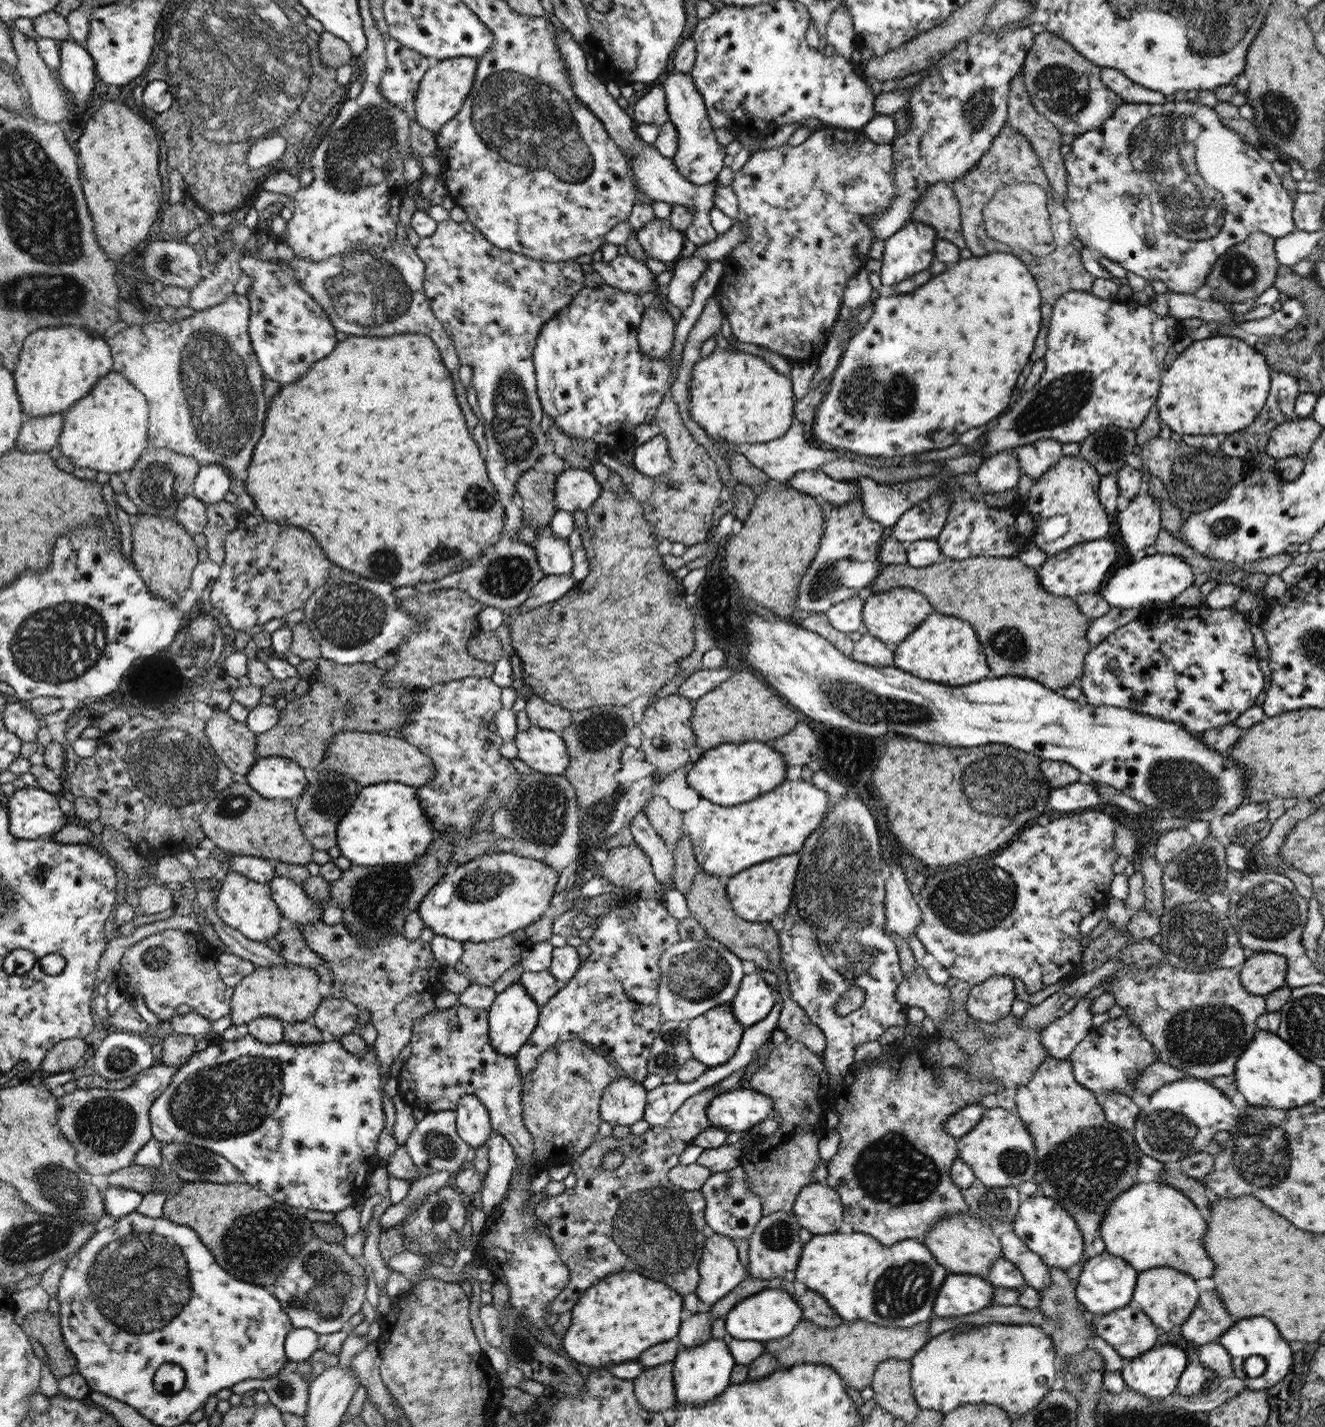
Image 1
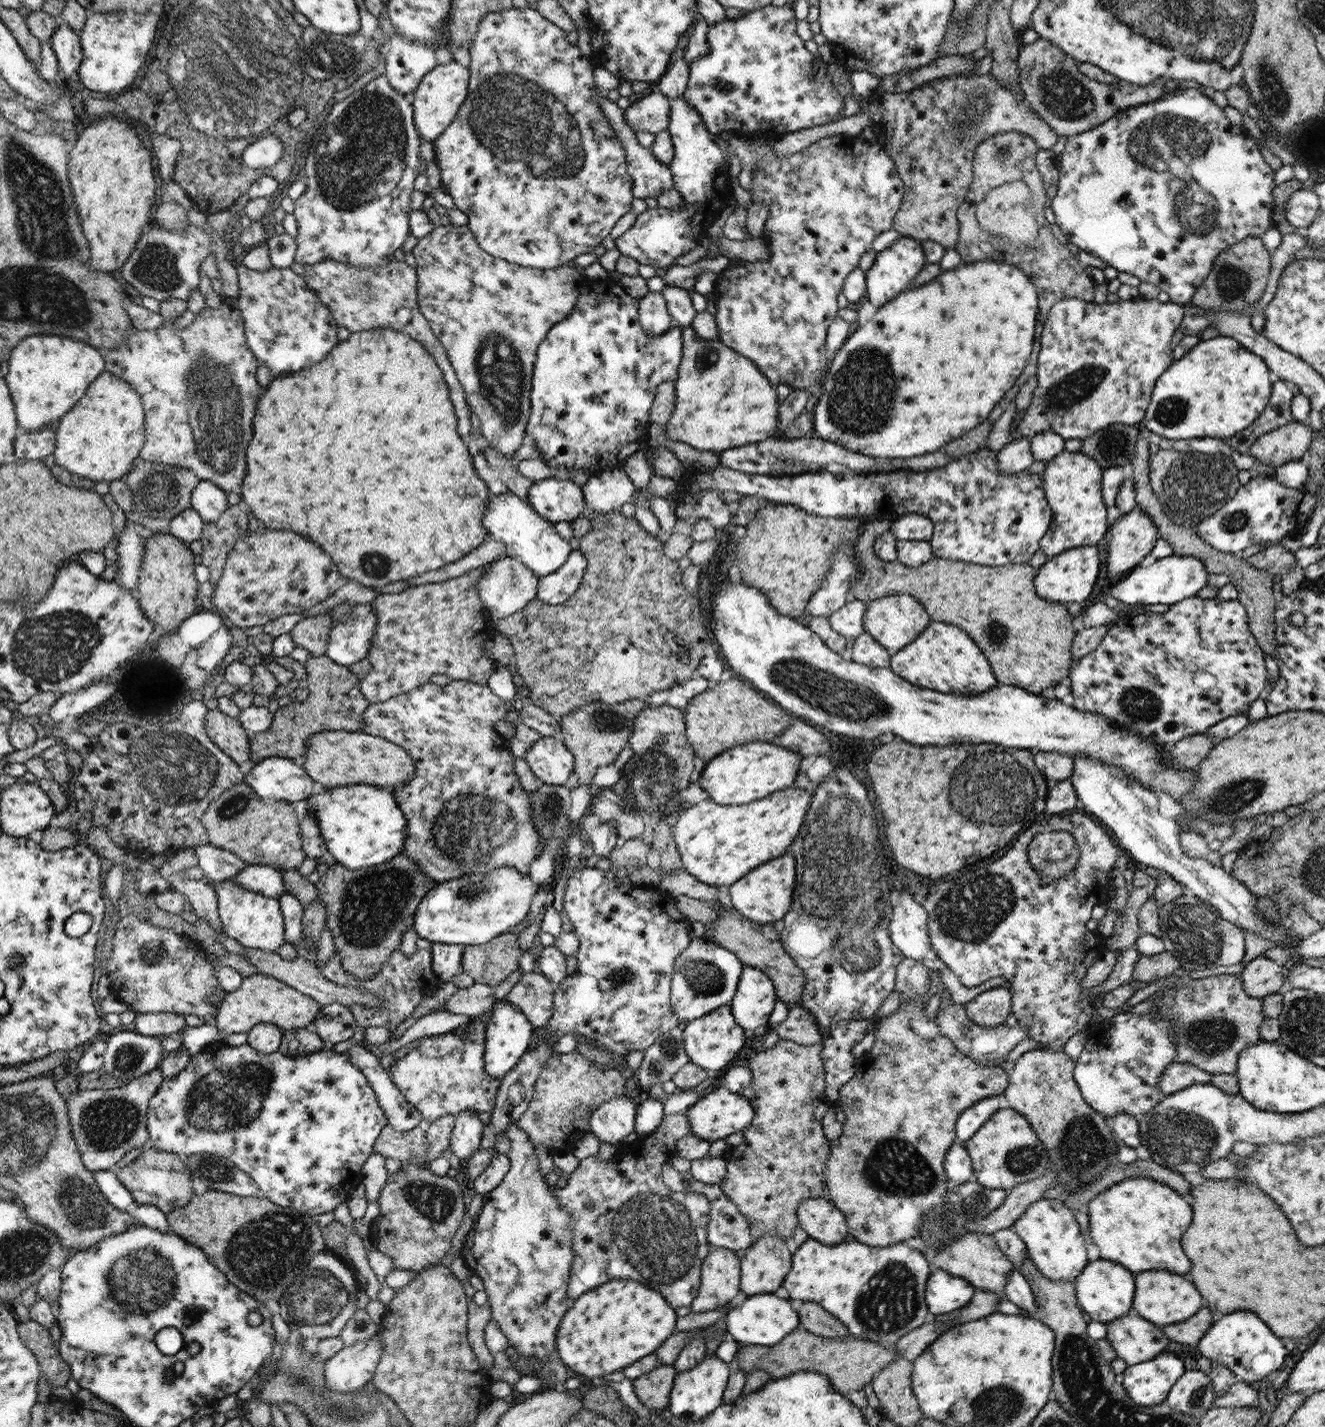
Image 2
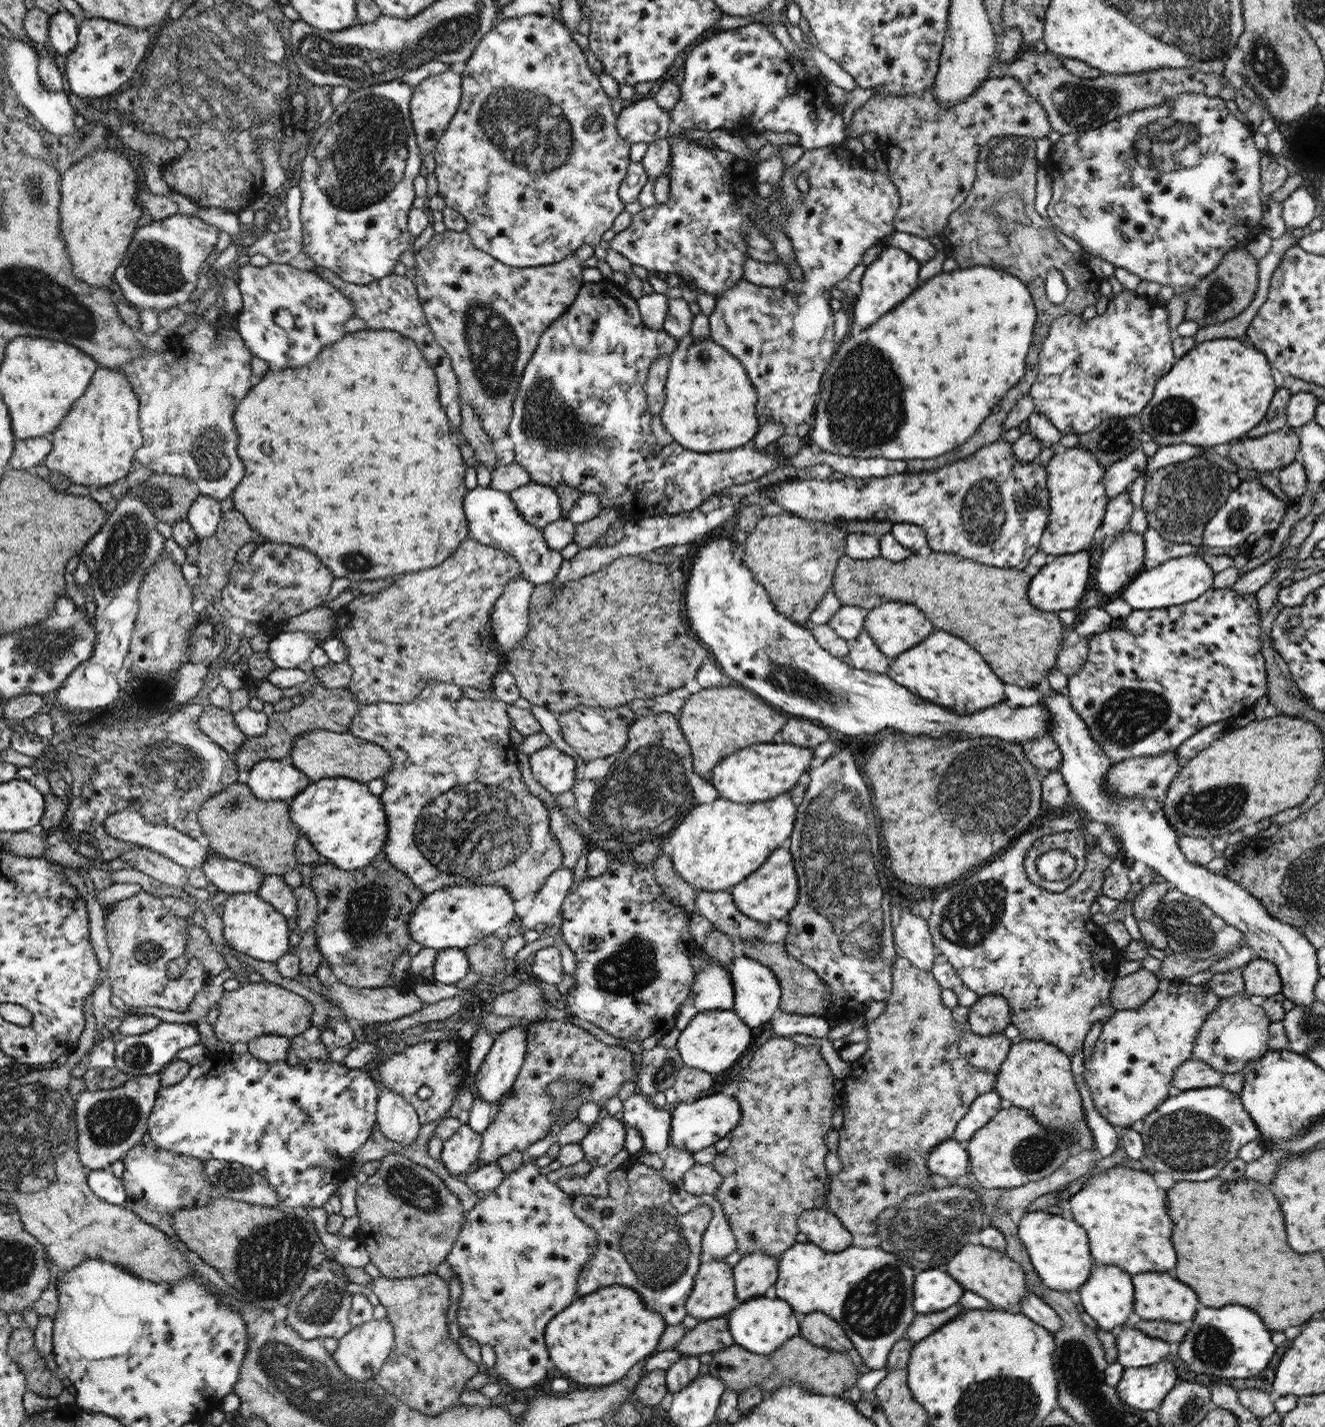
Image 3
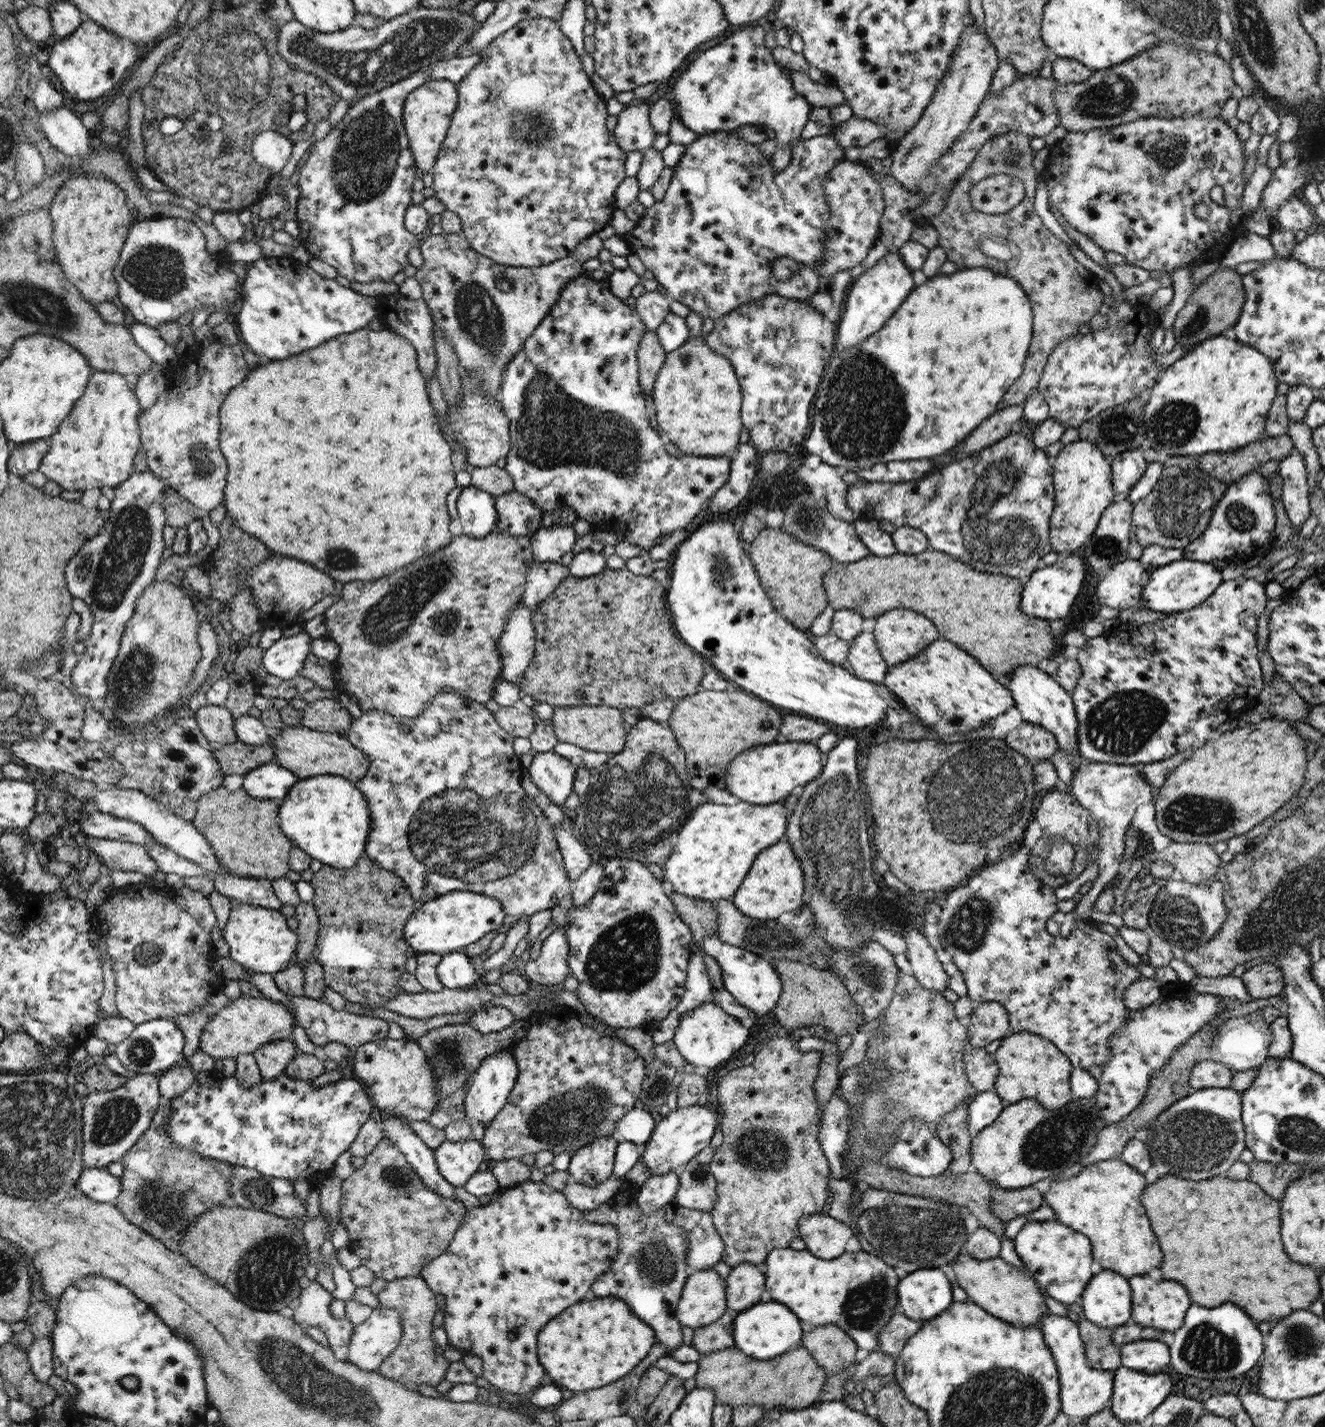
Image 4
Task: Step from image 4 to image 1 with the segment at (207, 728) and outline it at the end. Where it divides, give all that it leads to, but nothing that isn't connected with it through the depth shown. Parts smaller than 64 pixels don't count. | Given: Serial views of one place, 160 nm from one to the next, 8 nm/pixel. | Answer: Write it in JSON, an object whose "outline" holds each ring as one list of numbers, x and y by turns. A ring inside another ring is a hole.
{"outline":[[216,711,216,716,208,722,208,736,216,744,216,752,224,756,224,764,241,781,256,762,258,734,252,732,245,723,233,718,227,711]]}

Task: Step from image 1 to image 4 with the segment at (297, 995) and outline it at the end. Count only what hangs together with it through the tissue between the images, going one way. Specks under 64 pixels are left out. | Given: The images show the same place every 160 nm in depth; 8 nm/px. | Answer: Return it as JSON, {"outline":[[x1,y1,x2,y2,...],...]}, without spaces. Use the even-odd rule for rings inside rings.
{"outline":[[240,996,221,1008,205,1026,198,1049,207,1052,214,1059,236,1059,240,1054,253,1054,264,1044,290,1039,295,1032,296,1023,298,1020,291,1015,290,1008,279,1001,266,997]]}

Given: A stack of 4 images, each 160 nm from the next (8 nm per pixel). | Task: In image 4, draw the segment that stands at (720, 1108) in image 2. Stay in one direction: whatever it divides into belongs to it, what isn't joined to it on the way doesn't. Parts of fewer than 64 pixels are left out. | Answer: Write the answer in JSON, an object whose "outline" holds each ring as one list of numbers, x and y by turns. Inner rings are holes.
{"outline":[[696,1104,686,1108,678,1108,670,1111,652,1131,651,1139,641,1147,641,1161,652,1174,668,1174,672,1171,681,1170,688,1161,694,1160,695,1156,710,1144,710,1140,720,1124,721,1114,718,1113,718,1105]]}

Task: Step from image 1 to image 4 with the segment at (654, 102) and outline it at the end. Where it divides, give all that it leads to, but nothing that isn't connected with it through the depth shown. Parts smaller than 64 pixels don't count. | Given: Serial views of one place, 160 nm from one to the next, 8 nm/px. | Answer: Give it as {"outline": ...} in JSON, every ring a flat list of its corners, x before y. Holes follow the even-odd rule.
{"outline":[[635,101,625,106,617,116,614,137,624,152,650,148,658,138,658,132,652,125,650,110,651,107,646,102]]}

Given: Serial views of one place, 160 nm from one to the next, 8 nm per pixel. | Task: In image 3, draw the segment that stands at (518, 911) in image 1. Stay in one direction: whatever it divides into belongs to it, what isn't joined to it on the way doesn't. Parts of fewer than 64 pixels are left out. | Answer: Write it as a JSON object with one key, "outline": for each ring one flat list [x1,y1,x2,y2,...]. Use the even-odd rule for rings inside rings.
{"outline":[[475,883,445,887,425,896,410,920,412,940,436,951,445,948,465,949,487,936,499,934,516,918,511,890,504,886]]}

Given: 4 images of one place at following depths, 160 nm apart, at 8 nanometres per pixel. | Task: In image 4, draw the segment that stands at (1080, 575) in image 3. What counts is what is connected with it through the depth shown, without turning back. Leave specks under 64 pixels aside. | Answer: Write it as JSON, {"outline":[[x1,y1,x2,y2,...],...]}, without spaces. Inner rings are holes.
{"outline":[[1070,554,1060,558,1064,562,1058,560,1050,566,1036,569,1028,579,1028,584,1024,586,1020,602,1020,610,1028,616,1037,616,1041,619,1050,621,1057,618,1064,619,1068,616,1070,608,1075,604,1076,596,1084,584,1086,578,1086,564,1084,560]]}

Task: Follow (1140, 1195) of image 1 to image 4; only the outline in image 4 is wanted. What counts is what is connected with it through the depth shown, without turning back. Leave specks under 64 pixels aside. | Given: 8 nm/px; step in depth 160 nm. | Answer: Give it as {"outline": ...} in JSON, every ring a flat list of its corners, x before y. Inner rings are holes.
{"outline":[[1118,1158,1085,1166,1070,1176,1072,1178,1068,1180,1051,1182,1048,1192,1043,1194,1043,1197,1046,1204,1054,1210,1055,1218,1060,1223,1089,1238,1094,1261,1102,1264,1102,1268,1120,1272,1126,1278,1156,1268,1162,1262,1162,1252,1150,1228,1146,1211,1140,1204,1140,1194,1146,1188,1144,1178,1148,1174,1138,1172]]}

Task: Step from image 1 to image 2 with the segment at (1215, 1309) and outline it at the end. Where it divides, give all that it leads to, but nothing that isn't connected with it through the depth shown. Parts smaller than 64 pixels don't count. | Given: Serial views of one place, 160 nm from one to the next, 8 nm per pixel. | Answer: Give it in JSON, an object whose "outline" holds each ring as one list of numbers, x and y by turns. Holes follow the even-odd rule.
{"outline":[[1202,1308,1198,1314,1194,1314,1194,1318,1167,1324,1162,1329,1169,1340,1196,1346,1210,1326,1212,1326,1212,1316,1210,1316,1208,1308]]}

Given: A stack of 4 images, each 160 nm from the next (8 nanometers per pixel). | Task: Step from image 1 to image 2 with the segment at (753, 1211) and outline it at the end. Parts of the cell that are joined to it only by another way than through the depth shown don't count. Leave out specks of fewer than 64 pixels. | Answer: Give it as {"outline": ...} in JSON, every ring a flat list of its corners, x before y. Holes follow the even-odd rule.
{"outline":[[690,1183,687,1192,703,1194,711,1204,710,1226,707,1227,707,1240,711,1248,738,1251,748,1249,754,1243,750,1217,739,1211,738,1205,724,1193,720,1183]]}

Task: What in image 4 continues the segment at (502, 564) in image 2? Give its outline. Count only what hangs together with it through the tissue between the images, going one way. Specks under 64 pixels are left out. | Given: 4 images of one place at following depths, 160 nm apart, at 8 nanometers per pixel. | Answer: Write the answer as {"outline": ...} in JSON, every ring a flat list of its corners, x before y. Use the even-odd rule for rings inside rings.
{"outline":[[521,601,521,604,511,612,502,638,499,639,499,652,503,661,500,677,518,687,535,655,536,637,532,615,530,608]]}

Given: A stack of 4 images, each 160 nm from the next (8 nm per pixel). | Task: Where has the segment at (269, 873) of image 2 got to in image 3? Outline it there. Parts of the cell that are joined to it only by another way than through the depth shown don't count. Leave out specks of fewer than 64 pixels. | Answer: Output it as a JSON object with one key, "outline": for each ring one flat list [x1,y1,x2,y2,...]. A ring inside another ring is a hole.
{"outline":[[212,851,201,866,204,876,221,892,229,893,255,893,266,874,262,869,251,864,244,864,237,860]]}

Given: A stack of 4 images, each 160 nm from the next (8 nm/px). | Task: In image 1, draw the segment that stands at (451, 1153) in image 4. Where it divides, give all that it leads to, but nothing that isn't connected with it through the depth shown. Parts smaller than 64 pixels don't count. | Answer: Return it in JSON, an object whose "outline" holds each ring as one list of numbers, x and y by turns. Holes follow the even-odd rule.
{"outline":[[463,1096,454,1111,458,1136,476,1148,486,1144,494,1128,487,1107,479,1097]]}

